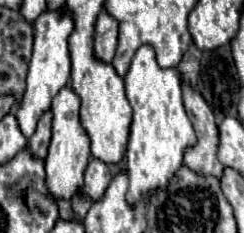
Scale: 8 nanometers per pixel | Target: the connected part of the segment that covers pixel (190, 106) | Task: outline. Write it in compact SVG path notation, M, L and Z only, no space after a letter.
M181 82L181 88L183 88L185 112L197 134L197 142L193 146L185 148L183 162L191 170L199 170L201 174L221 176L223 164L215 158L215 150L219 146L219 132L217 132L213 110L203 100L201 92L195 90L189 82Z

